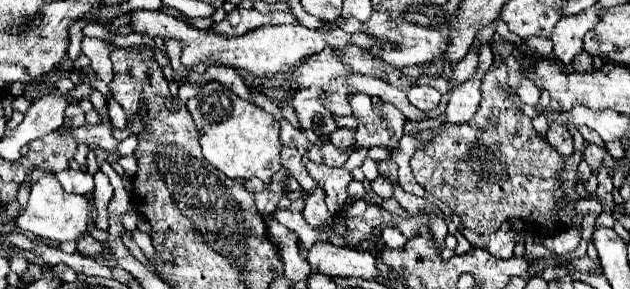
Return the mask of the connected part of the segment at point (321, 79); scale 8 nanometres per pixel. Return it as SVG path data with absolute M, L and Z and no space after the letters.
M323 49L313 57L307 57L291 71L291 77L299 87L319 87L321 89L321 103L333 115L351 115L351 105L347 103L347 83L345 77L351 71L337 59L333 49Z

